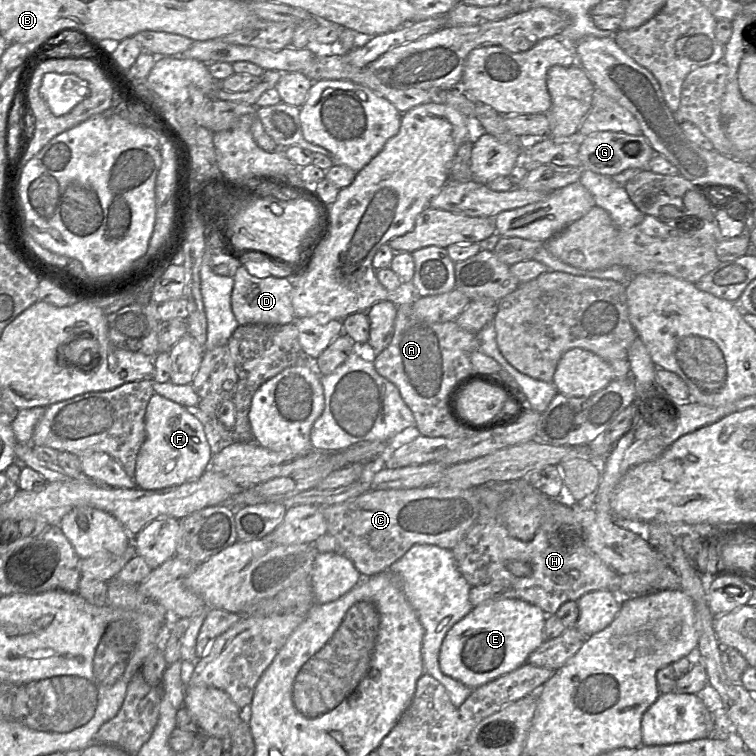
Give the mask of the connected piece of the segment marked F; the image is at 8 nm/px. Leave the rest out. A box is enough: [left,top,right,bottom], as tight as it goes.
[135,393,212,490]

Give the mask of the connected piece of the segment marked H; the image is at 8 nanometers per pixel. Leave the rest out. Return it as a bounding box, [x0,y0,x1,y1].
[451,491,620,616]

